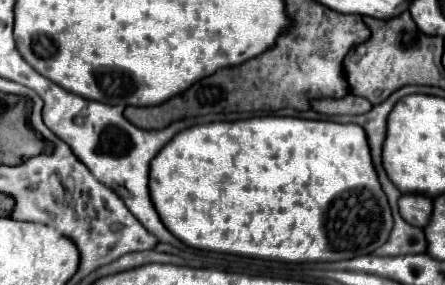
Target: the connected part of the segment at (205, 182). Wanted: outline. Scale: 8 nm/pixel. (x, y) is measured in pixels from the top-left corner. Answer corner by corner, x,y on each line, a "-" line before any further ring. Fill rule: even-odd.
262,116
262,118
248,118
238,122
212,122
202,126
192,126
182,130
174,136
152,160
150,164
150,196
154,206
164,222
164,226
180,238
184,244
210,250
210,252
224,252
224,254
240,254
250,258
262,260
280,260
280,262
334,262
356,258
362,254
372,254
380,248
394,226
392,210
388,198
380,186
376,168
372,164
370,146
366,140
366,130
358,124
338,124
328,120
302,120
302,118
280,118
280,116

